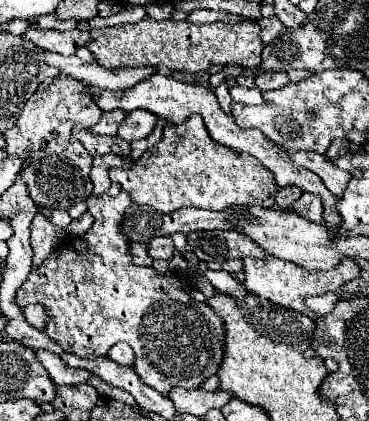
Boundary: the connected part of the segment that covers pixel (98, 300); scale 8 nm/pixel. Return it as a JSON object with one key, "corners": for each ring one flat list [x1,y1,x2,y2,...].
{"corners":[[119,184,99,196,87,200,89,212,95,222,83,238,67,238,63,244,55,246,55,252,37,268,31,270,23,286,17,290,19,306,43,304,51,316,45,326,45,334,53,338,59,346,67,348,73,354,95,358,109,352,109,342,127,342,135,352,135,370,145,384,169,394,173,388,197,388,209,376,217,374,223,356,225,356,225,322,219,318,207,302,197,302,191,298,189,276,167,272,159,274,153,266,135,266,129,254,129,240,119,232,121,218,125,208,131,204,131,198,121,190]]}

